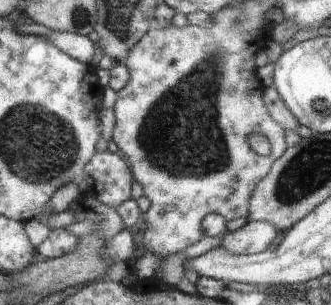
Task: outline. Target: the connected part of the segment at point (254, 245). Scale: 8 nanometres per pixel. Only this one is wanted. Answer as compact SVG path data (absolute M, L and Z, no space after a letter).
M266 221L248 222L234 232L225 231L221 246L237 255L253 255L268 250L278 237L276 226Z

